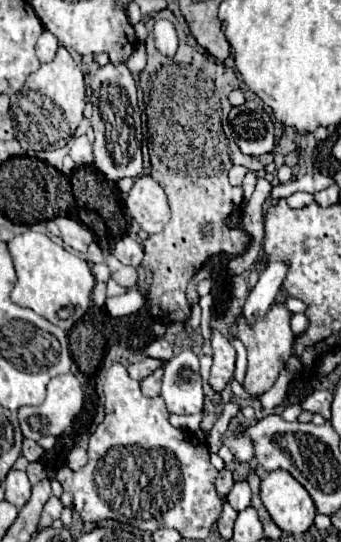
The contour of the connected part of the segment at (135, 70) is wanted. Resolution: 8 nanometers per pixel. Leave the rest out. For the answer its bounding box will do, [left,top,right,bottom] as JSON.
[125,42,147,78]

